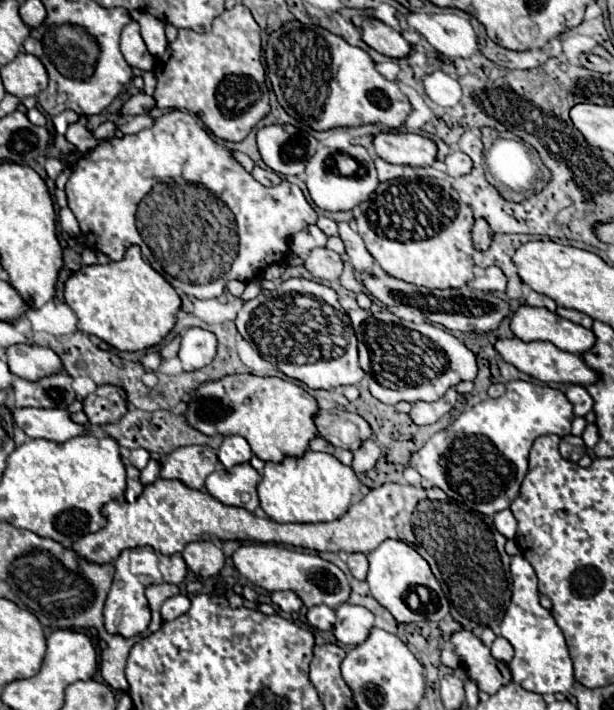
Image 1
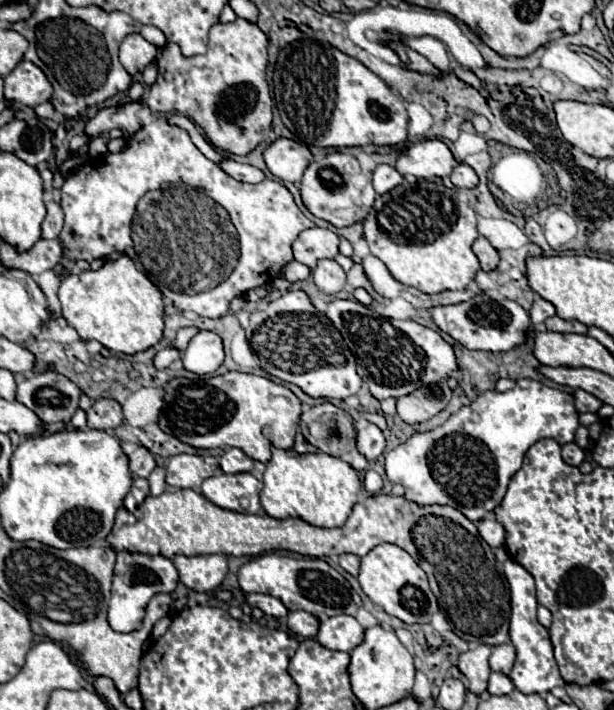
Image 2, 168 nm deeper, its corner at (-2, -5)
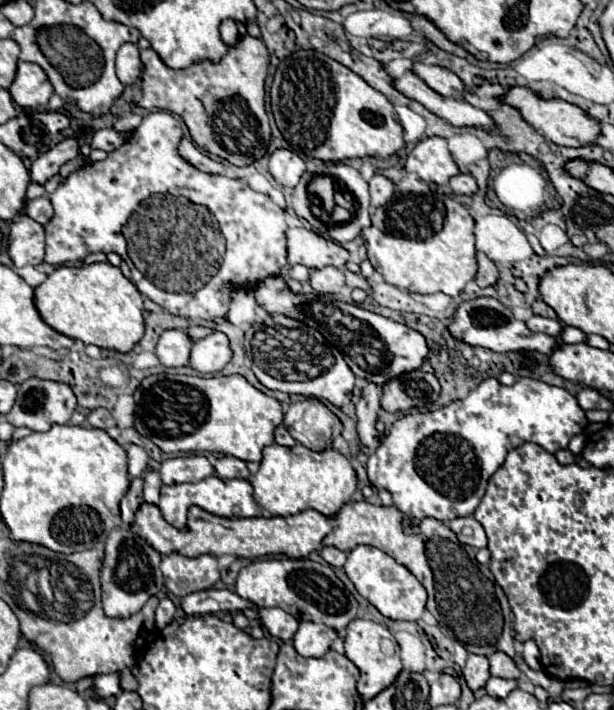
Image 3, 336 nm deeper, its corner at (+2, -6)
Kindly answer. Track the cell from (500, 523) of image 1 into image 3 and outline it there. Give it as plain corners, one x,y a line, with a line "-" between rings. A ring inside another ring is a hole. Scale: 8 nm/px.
473,516
455,518
455,520
451,520
449,526
451,526
451,530
455,530
461,544
469,544
469,546
475,546
475,548
487,548
485,530

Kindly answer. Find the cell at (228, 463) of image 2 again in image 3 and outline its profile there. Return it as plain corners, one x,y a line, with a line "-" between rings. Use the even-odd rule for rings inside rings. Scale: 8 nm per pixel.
209,454
209,460
211,464
215,466
215,472
219,478
227,480
227,478
249,478
249,470
247,470
247,464
235,456
227,456
227,454
221,454
221,456
211,456

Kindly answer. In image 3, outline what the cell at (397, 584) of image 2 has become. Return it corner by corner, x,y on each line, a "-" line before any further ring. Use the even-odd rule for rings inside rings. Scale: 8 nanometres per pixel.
357,546
347,554
345,574
355,584
357,592
365,600
369,600
383,616
391,620
409,620
409,622
415,622
423,616
427,604
427,590
403,564
395,562
383,550
375,546

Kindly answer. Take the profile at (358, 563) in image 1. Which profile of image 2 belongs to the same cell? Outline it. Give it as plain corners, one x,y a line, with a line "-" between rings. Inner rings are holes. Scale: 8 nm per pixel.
339,555
339,565
351,575
359,573
359,557
357,555

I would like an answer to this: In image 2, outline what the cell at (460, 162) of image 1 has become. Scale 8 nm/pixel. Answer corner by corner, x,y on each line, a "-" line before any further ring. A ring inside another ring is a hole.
459,163
451,173
451,183
455,187
459,187
459,189
471,189
471,187
475,187
479,183
479,177
475,175
475,171
469,165

